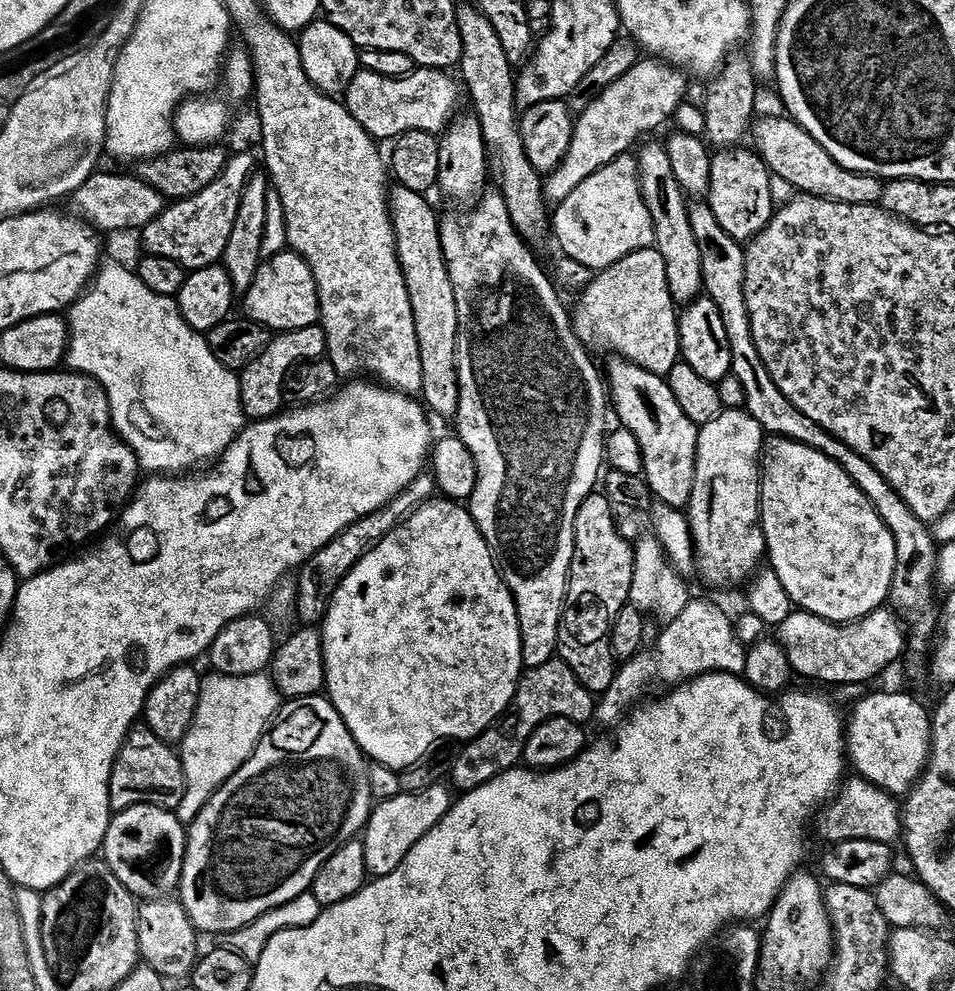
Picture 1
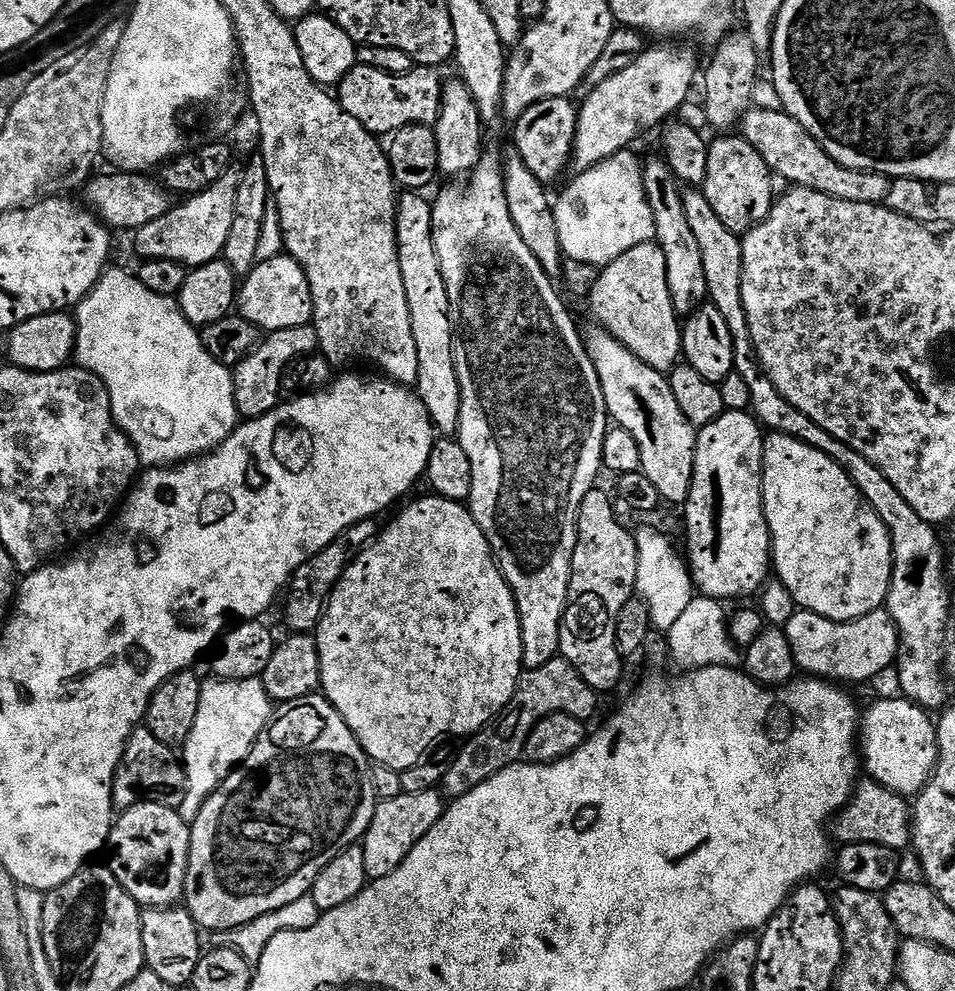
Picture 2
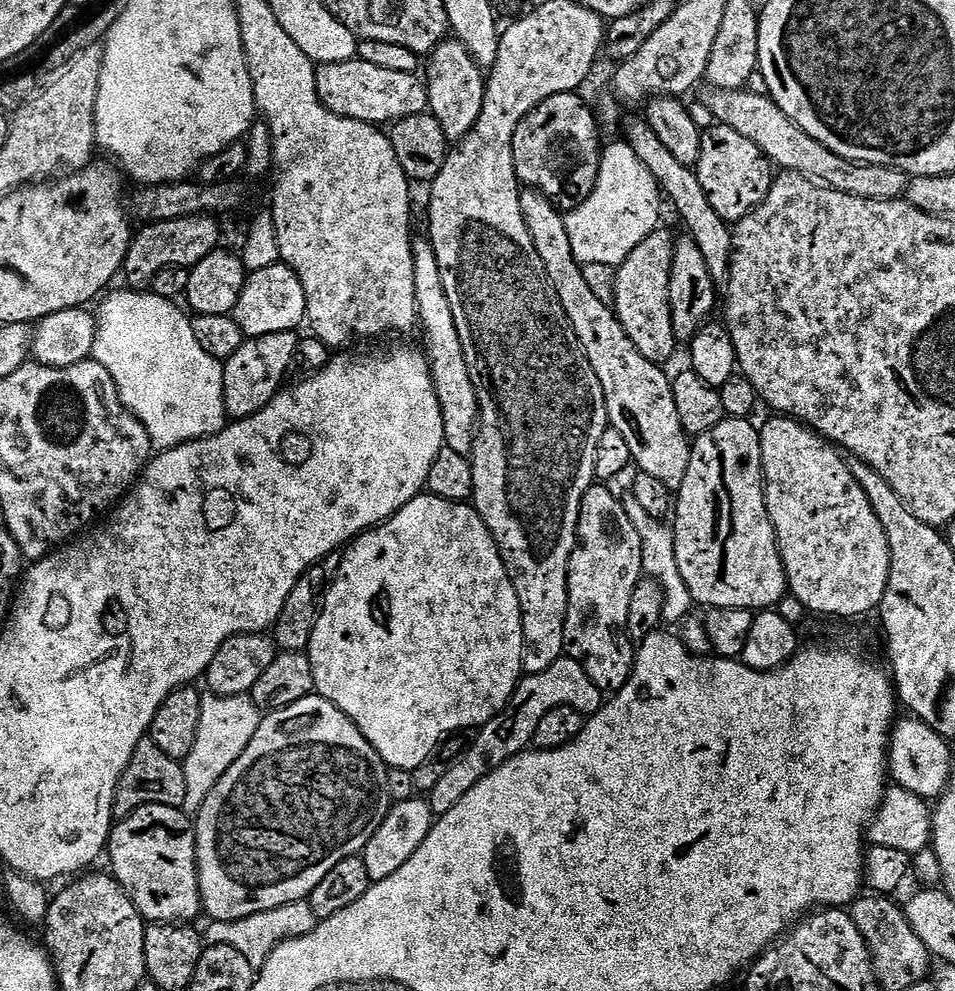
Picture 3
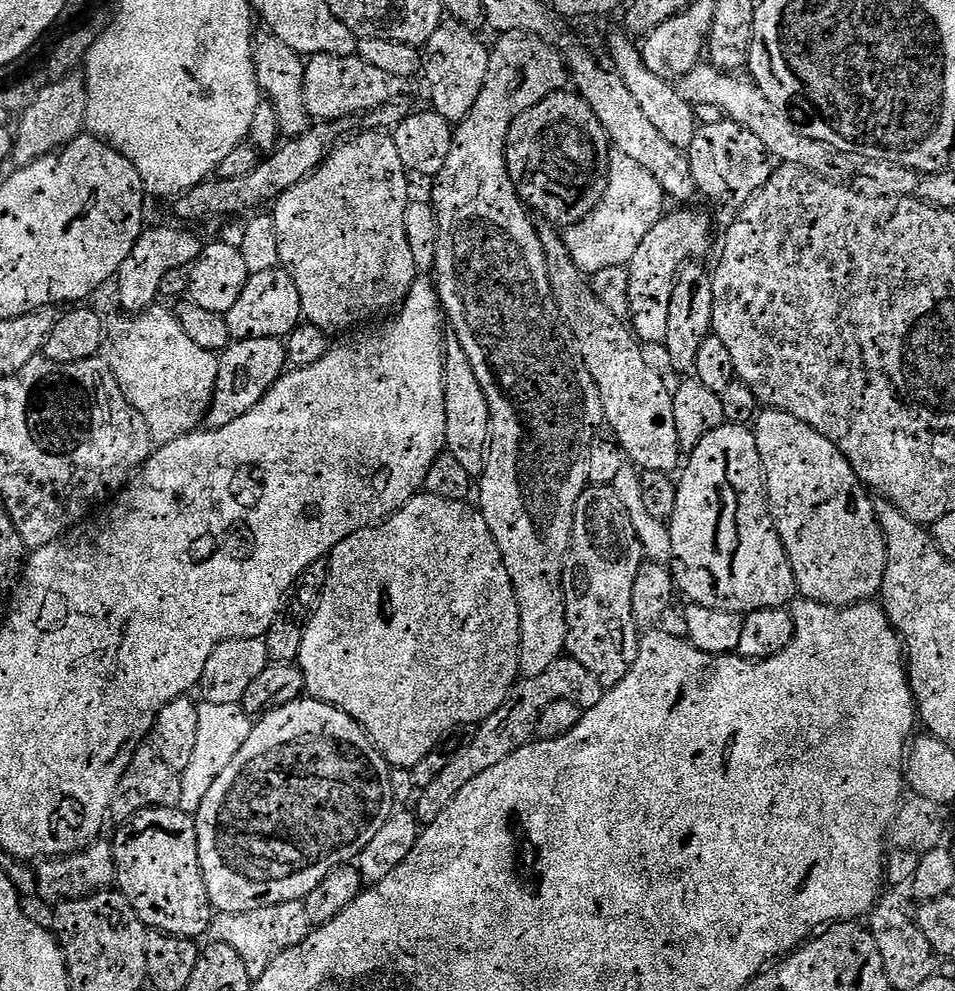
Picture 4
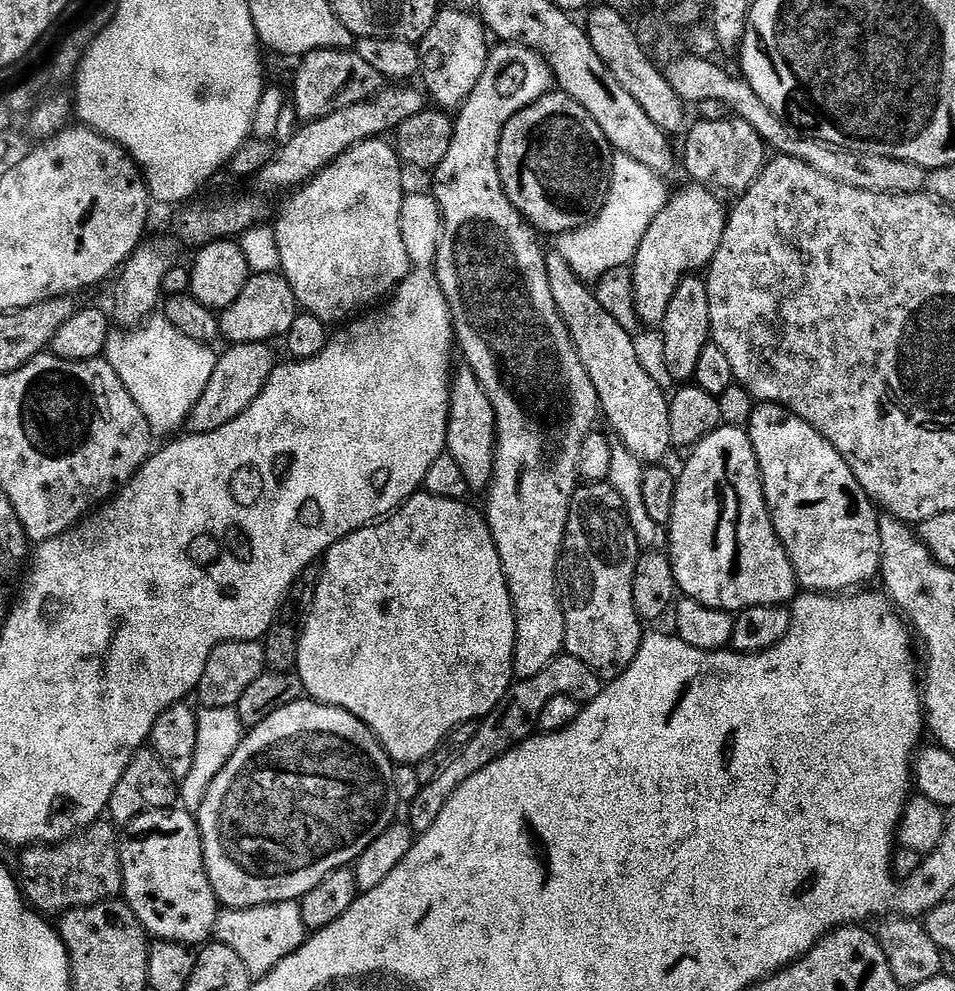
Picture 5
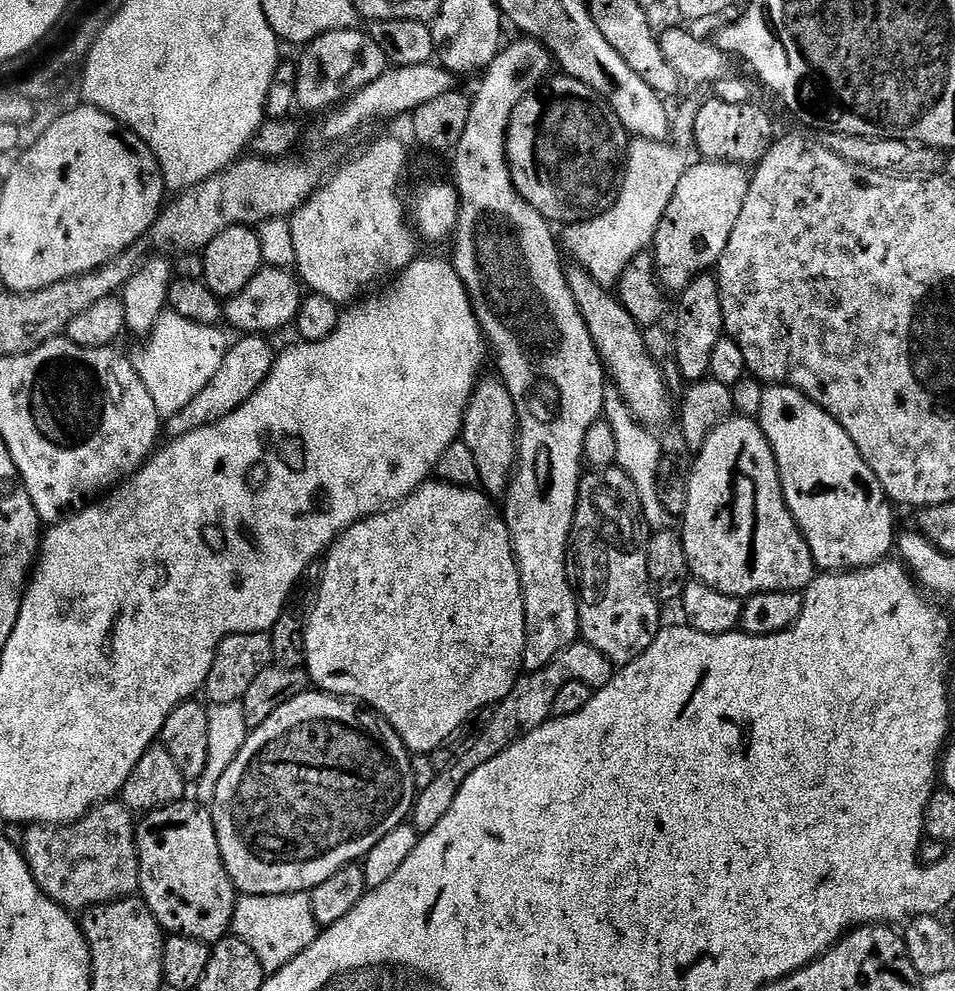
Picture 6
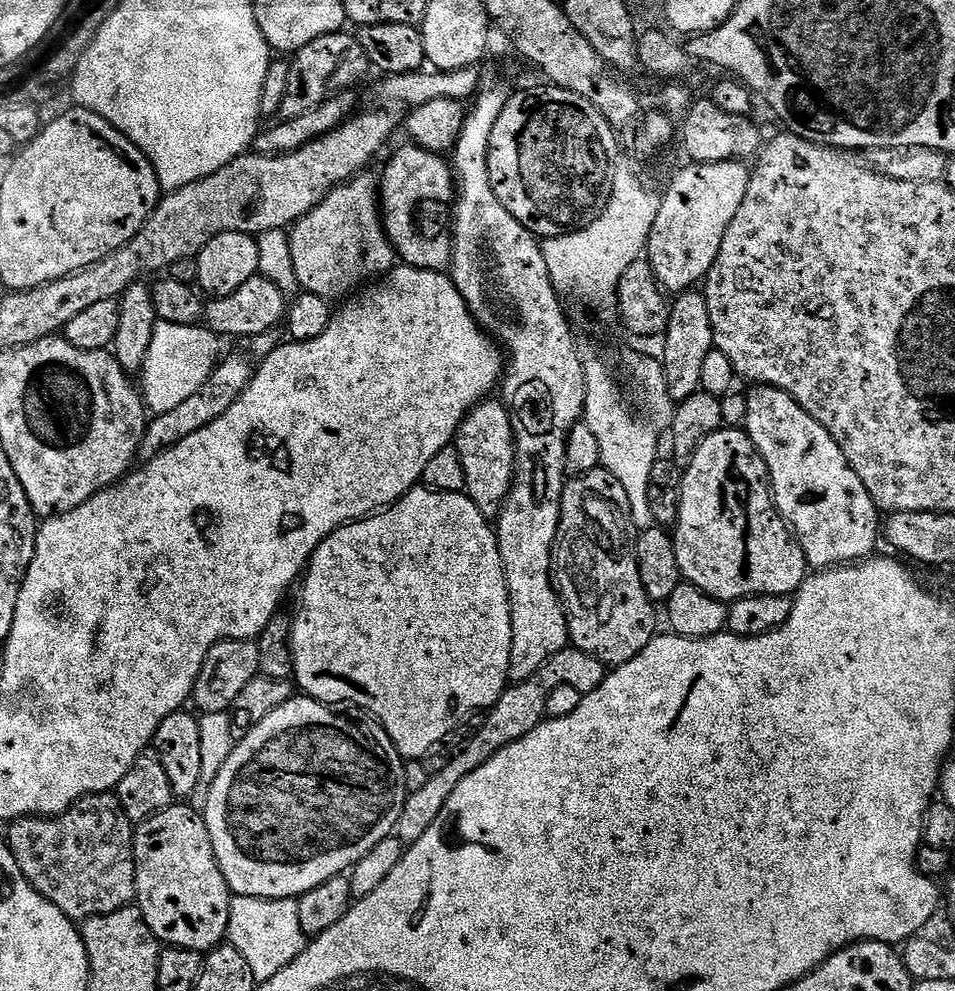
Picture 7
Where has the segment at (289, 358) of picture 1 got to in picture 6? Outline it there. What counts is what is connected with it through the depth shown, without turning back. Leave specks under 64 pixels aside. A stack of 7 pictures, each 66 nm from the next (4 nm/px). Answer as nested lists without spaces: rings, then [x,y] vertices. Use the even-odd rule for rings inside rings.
[[[240,338],[233,348],[229,347],[224,353],[221,368],[209,384],[192,402],[187,403],[174,418],[166,424],[169,437],[185,436],[208,424],[216,424],[226,418],[234,410],[238,410],[266,382],[274,363],[274,351],[264,338]]]

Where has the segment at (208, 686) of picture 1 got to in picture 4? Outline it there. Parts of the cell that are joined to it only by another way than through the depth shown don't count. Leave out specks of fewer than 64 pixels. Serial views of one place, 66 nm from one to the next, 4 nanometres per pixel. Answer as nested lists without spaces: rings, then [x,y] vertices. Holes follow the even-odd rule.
[[[218,702],[200,704],[198,743],[195,746],[190,766],[186,766],[186,770],[180,773],[182,798],[179,809],[181,812],[195,814],[199,810],[202,806],[202,798],[206,798],[210,786],[214,786],[218,774],[222,774],[222,770],[226,770],[226,766],[230,766],[230,762],[234,762],[238,750],[242,750],[246,738],[250,738],[253,723],[253,717],[246,714],[243,703],[227,704],[226,706],[218,706]]]

